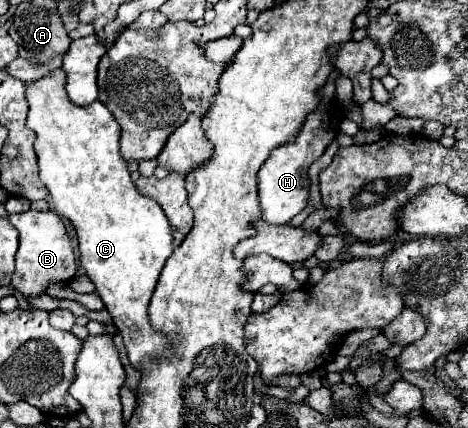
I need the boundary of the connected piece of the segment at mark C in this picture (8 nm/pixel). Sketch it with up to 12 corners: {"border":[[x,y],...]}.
{"border":[[66,71],[26,89],[40,181],[128,359],[170,357],[148,303],[172,231],[120,127]]}

